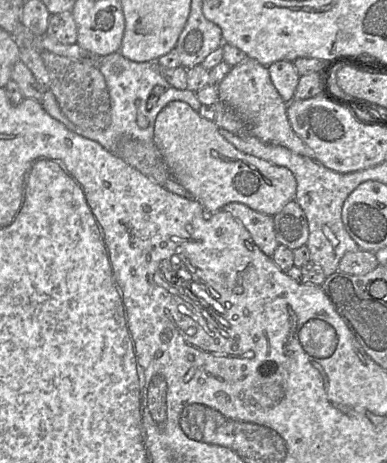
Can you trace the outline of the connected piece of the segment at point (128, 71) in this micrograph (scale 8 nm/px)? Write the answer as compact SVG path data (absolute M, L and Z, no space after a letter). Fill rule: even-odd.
M114 52L104 57L99 57L97 67L101 74L104 76L110 98L110 124L105 129L92 130L74 125L63 114L55 96L50 90L44 91L42 99L39 102L41 103L43 109L52 118L62 123L72 132L98 142L112 154L113 145L124 136L131 136L147 142L153 141L156 117L159 112L171 101L184 101L189 104L195 111L198 111L202 105L193 91L188 89L176 89L167 82L167 80L160 73L157 60L156 62L133 62L125 58L120 52ZM113 65L120 65L122 67L122 71L115 73ZM156 85L162 86L165 89L165 92L160 95L155 105L148 110L147 102L152 94L152 89ZM139 114L144 115L148 119L148 127L140 128L137 125L137 116Z

